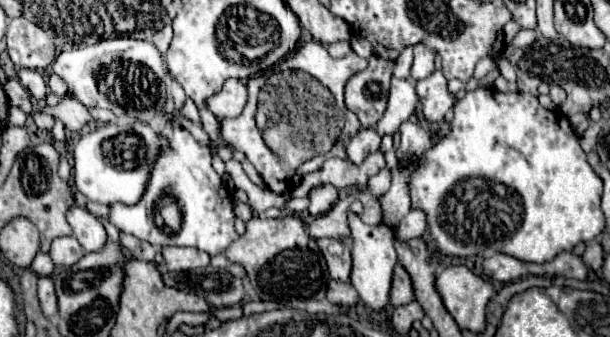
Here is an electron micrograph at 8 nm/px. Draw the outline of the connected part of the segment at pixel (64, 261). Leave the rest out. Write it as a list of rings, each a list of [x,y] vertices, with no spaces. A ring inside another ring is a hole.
[[[72,235],[70,237],[58,237],[52,241],[50,257],[56,265],[70,267],[84,257],[84,249],[80,247],[80,243]]]

